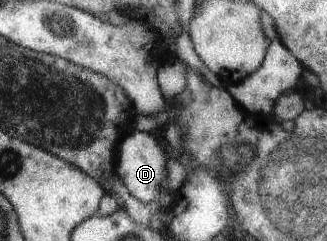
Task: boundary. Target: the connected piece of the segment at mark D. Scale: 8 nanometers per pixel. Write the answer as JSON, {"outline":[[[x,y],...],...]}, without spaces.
{"outline":[[[132,129],[118,143],[115,173],[127,186],[127,189],[143,203],[159,200],[163,210],[169,209],[173,194],[168,192],[166,179],[166,161],[170,154],[166,153],[159,141],[151,135],[151,131],[142,132]]]}

